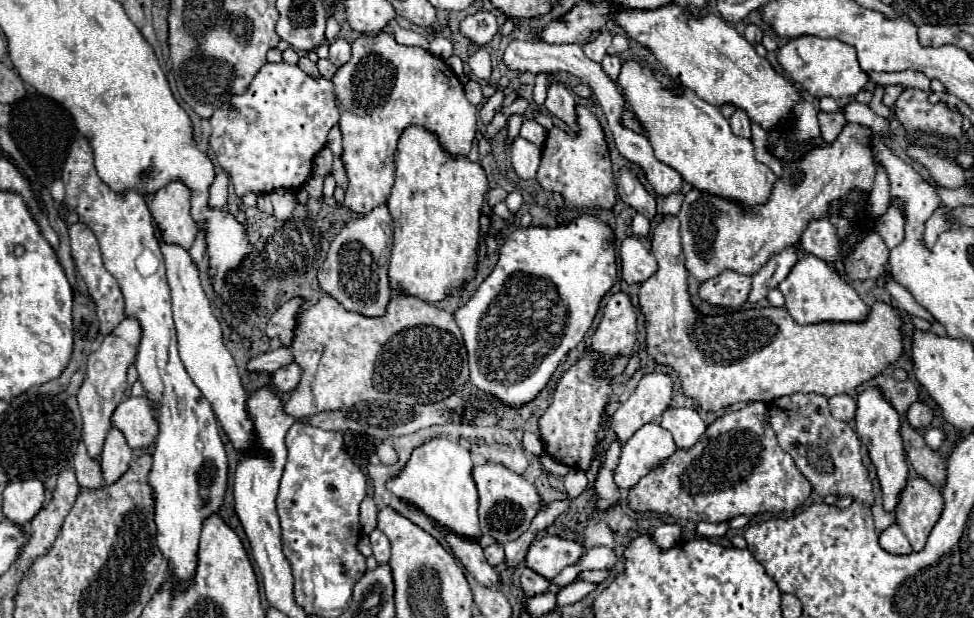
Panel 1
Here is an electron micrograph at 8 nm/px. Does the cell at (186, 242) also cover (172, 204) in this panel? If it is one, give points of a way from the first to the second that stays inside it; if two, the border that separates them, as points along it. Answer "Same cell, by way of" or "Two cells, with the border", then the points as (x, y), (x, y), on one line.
Same cell, by way of (177, 235)

